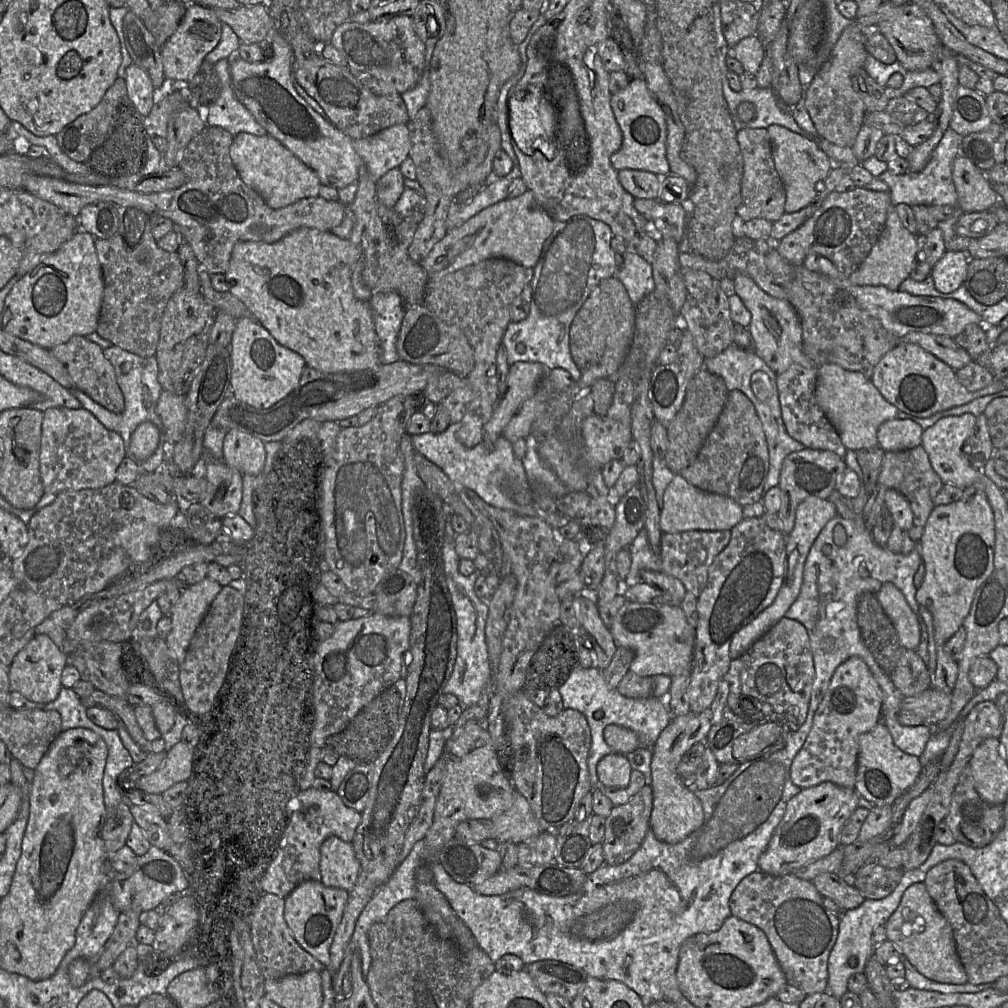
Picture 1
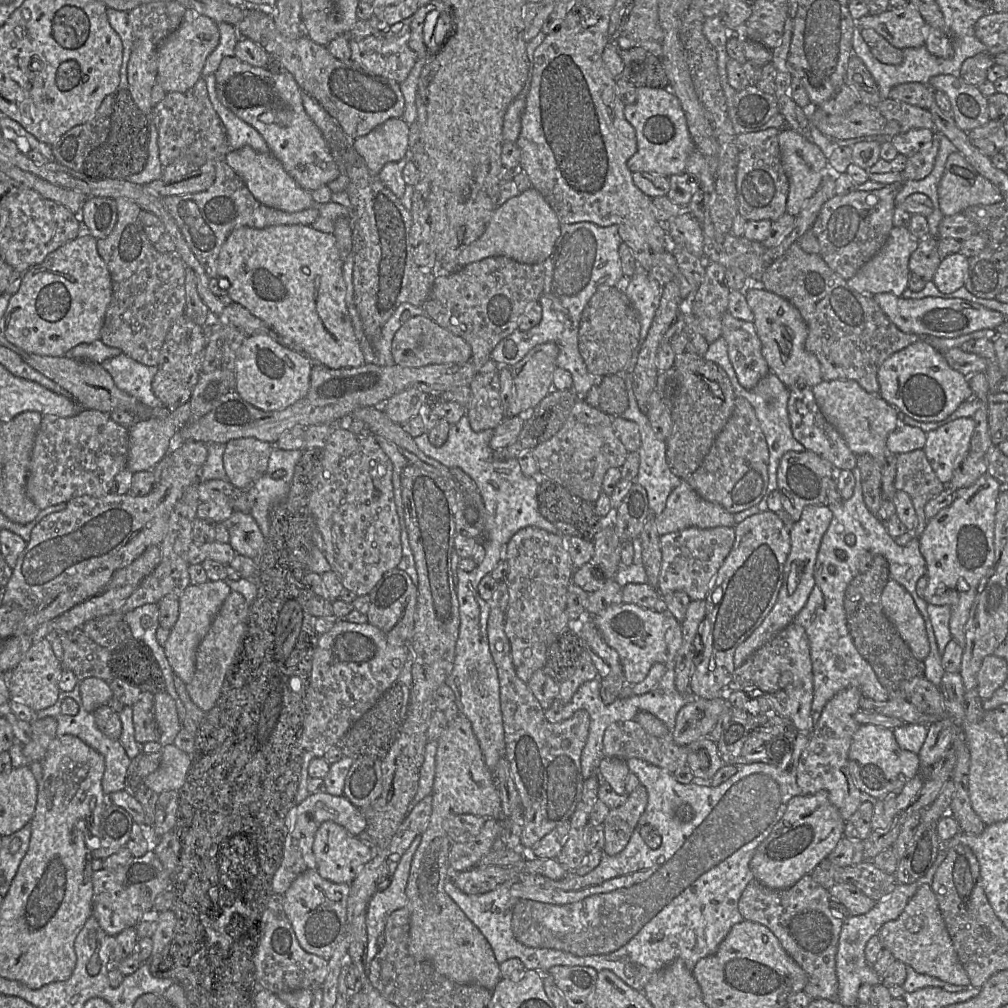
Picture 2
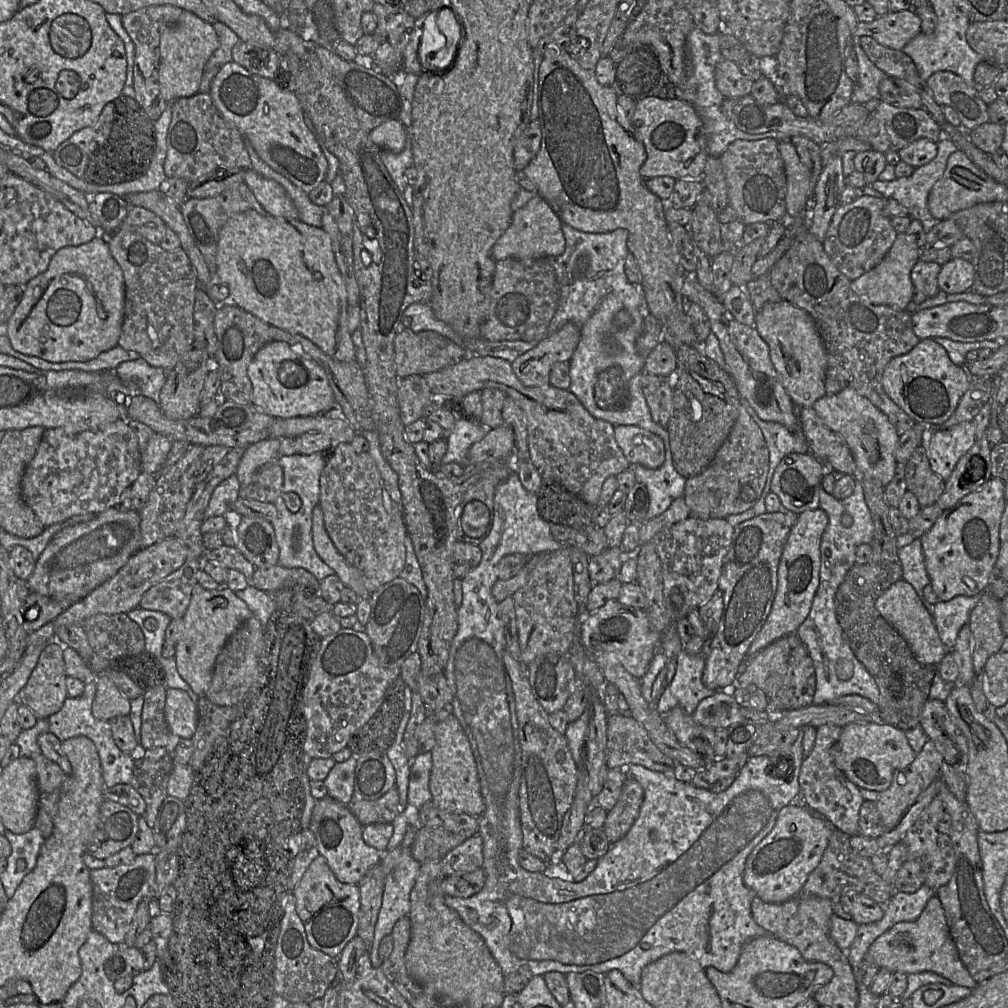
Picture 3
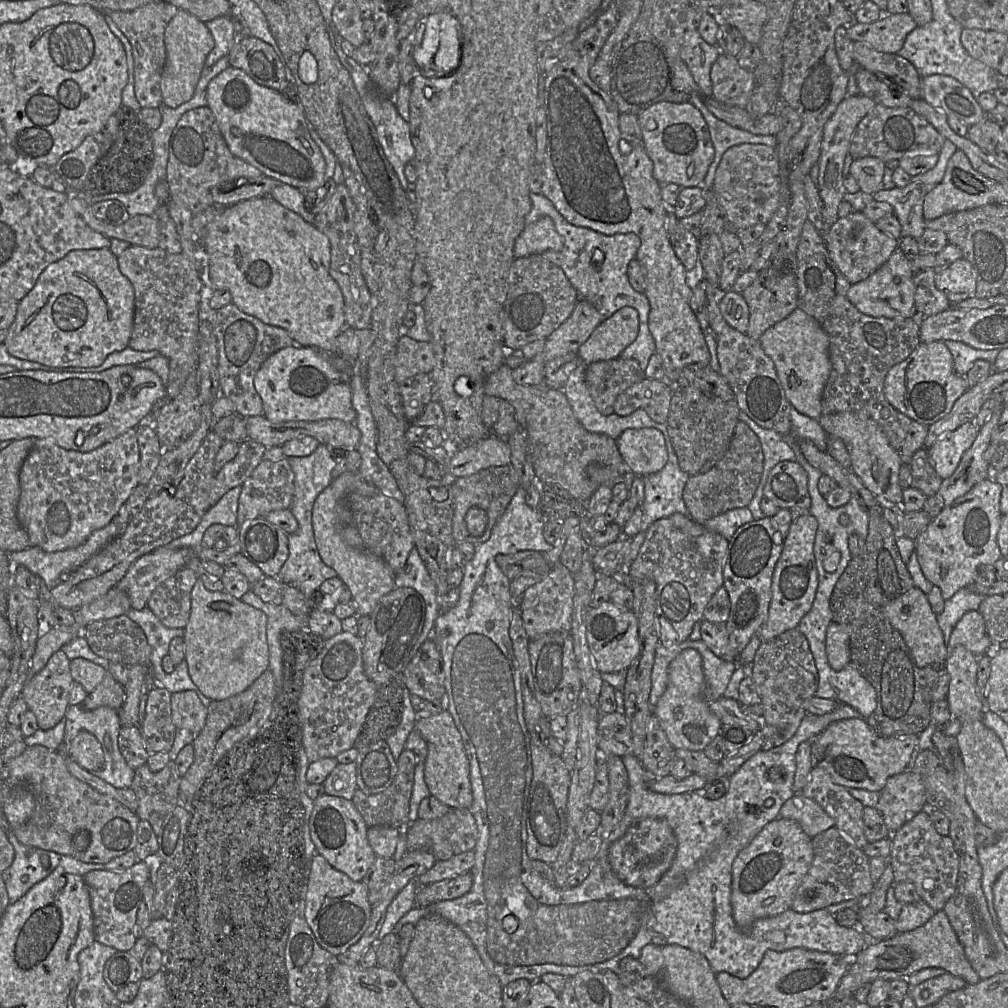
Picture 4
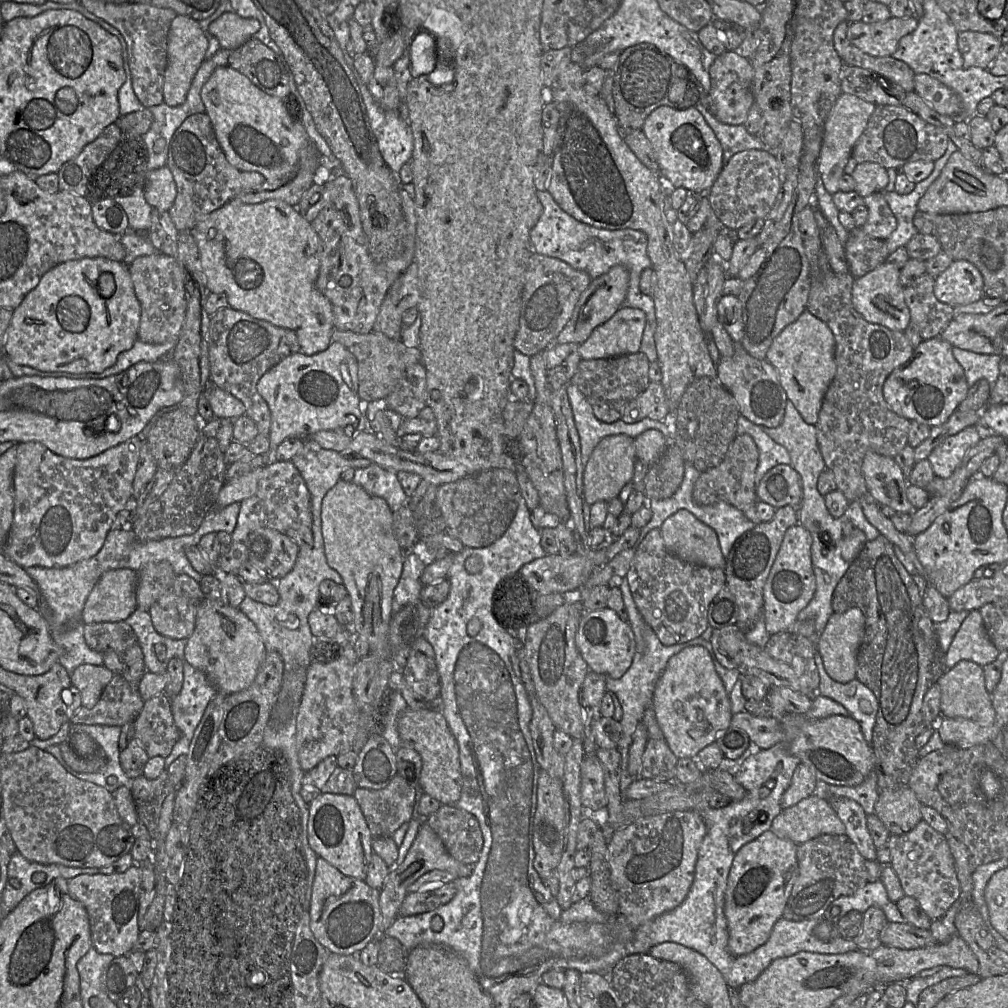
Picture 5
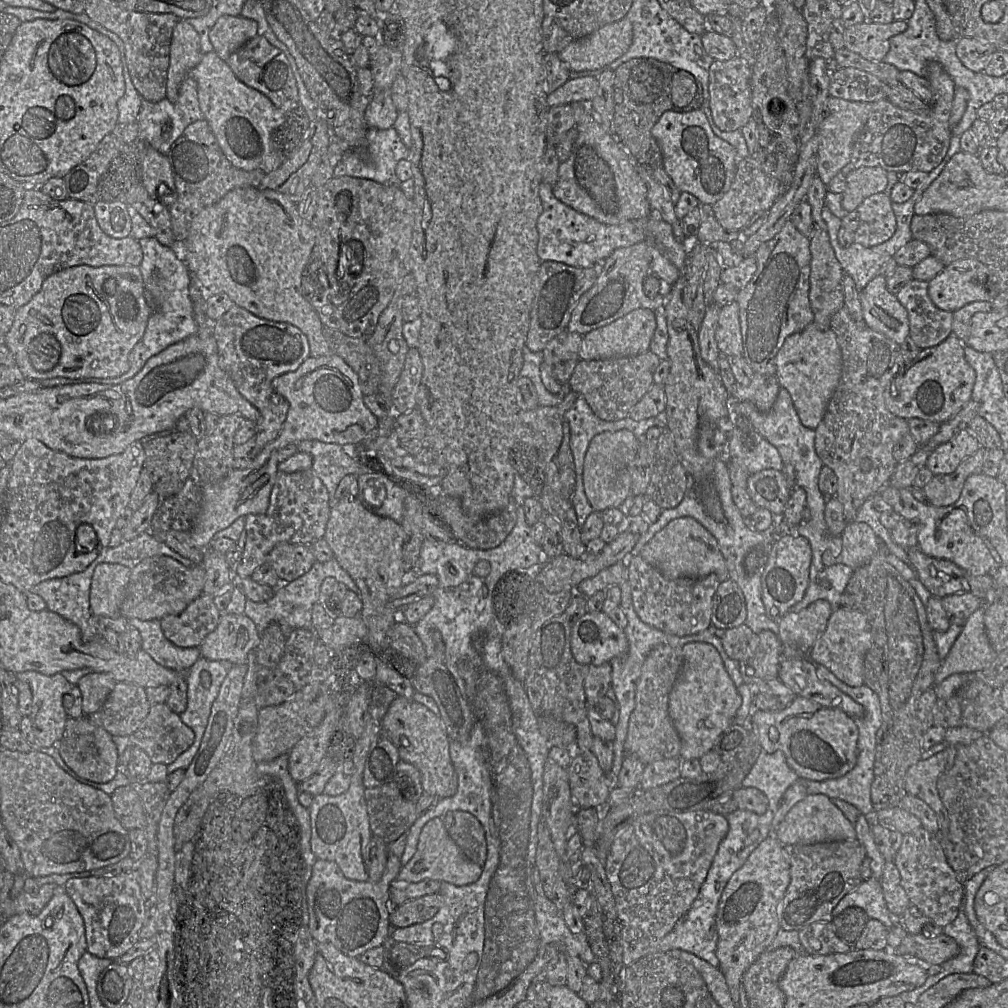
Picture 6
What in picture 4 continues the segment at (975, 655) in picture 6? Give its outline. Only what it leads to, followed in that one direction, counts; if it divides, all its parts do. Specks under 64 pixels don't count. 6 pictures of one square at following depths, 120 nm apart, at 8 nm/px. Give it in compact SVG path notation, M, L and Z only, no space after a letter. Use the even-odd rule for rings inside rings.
M979 611L967 612L957 623L947 646L948 656L959 645L978 657L991 653L996 648L987 633L985 620Z

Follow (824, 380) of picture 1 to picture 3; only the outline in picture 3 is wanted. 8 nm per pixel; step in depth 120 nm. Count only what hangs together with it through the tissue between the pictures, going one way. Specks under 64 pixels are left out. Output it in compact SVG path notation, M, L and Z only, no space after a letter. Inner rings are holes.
M851 388L834 395L824 395L815 402L813 409L828 428L845 440L853 455L858 475L872 478L885 488L894 477L895 449L900 437L887 416Z

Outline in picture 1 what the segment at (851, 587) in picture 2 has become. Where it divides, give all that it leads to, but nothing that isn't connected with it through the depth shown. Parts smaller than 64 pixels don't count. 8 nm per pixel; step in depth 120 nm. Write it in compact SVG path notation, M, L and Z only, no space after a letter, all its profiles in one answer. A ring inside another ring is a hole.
M864 592L857 598L857 624L861 639L873 658L888 676L905 648L898 637L897 631L876 594Z

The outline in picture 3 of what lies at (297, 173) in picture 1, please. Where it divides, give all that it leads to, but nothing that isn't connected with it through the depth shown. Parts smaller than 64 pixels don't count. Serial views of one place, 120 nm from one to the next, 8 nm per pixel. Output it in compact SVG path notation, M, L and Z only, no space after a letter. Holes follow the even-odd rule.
M253 169L241 171L244 173L245 183L268 214L288 219L299 218L296 206L282 185L261 176Z

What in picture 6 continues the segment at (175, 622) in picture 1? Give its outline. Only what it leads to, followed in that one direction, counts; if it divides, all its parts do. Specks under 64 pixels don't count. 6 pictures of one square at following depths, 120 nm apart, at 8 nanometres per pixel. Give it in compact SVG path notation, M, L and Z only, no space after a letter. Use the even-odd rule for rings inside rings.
M222 613L217 627L200 644L200 655L212 661L246 664L248 654L256 650L260 640L261 635L248 616Z

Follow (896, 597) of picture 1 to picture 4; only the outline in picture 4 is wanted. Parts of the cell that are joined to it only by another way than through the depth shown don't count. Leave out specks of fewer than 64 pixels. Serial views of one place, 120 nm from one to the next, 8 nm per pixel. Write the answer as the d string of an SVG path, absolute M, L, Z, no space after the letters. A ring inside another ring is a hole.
M912 588L886 605L883 608L883 614L891 625L902 635L918 667L924 668L935 662L946 662L948 650L944 643L943 633L937 622L937 615L933 612L927 595L919 588Z

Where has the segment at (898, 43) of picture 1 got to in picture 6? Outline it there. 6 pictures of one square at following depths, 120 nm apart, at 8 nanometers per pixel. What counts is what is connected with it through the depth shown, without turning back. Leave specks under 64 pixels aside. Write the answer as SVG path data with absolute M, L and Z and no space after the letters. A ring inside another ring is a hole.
M867 19L863 23L846 28L845 47L866 59L883 61L890 51L892 39L908 27L907 20L874 23Z

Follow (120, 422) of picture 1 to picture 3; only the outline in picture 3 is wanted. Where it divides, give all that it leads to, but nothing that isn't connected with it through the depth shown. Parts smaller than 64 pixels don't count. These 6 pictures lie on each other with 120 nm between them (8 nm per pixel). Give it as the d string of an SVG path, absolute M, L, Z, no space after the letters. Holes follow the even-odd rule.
M139 358L119 364L114 372L123 383L135 384L141 395L159 404L160 392L166 381L164 369L153 367Z

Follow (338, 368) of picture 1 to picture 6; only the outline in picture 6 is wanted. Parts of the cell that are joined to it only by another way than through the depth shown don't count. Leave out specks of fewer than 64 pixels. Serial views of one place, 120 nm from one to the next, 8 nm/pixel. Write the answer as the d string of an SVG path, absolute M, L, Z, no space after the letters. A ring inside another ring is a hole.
M246 187L233 189L217 203L204 208L194 218L182 251L183 261L193 281L207 295L225 293L236 306L257 317L297 327L308 339L310 356L319 358L332 354L332 350L323 334L324 326L317 312L302 291L303 271L315 245L316 233L311 222L300 216L297 203L275 190Z

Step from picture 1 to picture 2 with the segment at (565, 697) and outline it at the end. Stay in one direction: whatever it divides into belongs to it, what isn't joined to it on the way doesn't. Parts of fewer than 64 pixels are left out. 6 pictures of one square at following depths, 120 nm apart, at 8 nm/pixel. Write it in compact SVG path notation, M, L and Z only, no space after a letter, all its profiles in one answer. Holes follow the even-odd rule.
M655 663L645 679L639 683L630 685L632 695L624 698L617 698L611 704L605 704L600 696L601 678L596 677L593 680L583 683L570 702L564 705L562 718L569 719L577 710L585 710L590 717L589 733L586 744L581 754L581 771L584 780L597 775L598 767L603 756L603 737L606 728L614 722L633 720L641 711L647 711L660 719L667 728L672 731L676 724L677 714L682 707L694 701L691 693L681 694L675 686L675 670L673 663Z

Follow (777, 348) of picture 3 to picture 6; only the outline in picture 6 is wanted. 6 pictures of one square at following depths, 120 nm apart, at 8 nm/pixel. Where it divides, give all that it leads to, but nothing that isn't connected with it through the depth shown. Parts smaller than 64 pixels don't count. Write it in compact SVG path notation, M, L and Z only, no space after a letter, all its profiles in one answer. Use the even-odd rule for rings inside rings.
M812 323L803 331L788 336L775 357L775 364L779 384L789 392L801 423L809 429L816 430L823 420L842 374L842 353L834 331L830 328L820 329Z

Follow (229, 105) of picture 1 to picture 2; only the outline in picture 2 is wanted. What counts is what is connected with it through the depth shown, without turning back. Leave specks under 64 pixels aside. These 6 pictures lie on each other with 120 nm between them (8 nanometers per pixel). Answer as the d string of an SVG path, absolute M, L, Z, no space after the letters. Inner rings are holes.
M215 74L207 75L203 79L206 82L211 103L226 129L230 149L237 150L250 146L261 153L270 152L262 135L221 103L217 94Z

